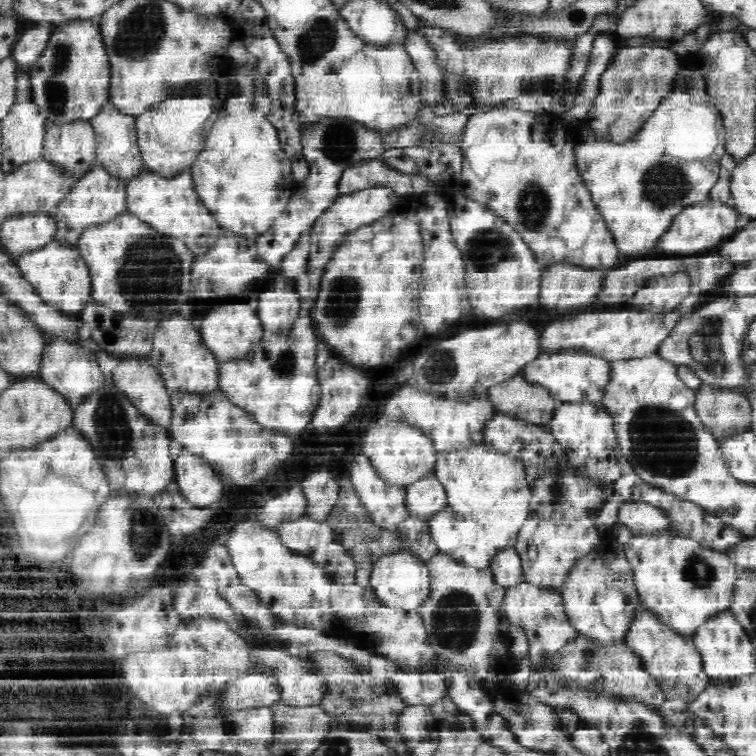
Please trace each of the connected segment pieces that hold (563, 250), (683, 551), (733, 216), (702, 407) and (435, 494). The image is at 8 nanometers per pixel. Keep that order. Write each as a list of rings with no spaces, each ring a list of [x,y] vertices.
[[[514,105],[489,106],[480,108],[476,114],[469,117],[466,130],[463,132],[460,145],[464,151],[464,164],[460,182],[465,196],[476,201],[482,206],[493,210],[498,216],[506,219],[517,231],[518,234],[526,241],[526,244],[534,252],[537,261],[542,266],[550,265],[550,262],[572,262],[574,265],[582,265],[584,267],[593,267],[596,269],[610,268],[612,264],[618,262],[618,247],[610,230],[606,224],[605,218],[598,210],[597,202],[594,202],[593,195],[589,186],[585,182],[580,170],[577,167],[577,143],[571,135],[571,126],[563,120],[563,115],[552,116],[552,114],[539,114],[538,112],[527,112],[516,108]]]
[[[633,534],[625,544],[625,554],[633,570],[633,581],[639,598],[662,622],[680,634],[693,635],[710,614],[716,614],[731,606],[741,570],[727,550],[714,550],[696,538],[684,534]]]
[[[708,199],[704,203],[693,204],[683,209],[674,218],[669,229],[657,242],[656,250],[662,248],[664,252],[672,252],[672,254],[694,254],[694,252],[718,246],[718,244],[722,243],[722,240],[726,240],[738,230],[740,214],[741,212],[732,202]]]
[[[703,384],[696,389],[695,412],[702,426],[717,438],[718,444],[751,428],[753,411],[749,398],[730,389]]]
[[[433,469],[407,485],[405,501],[412,514],[429,519],[436,510],[447,505],[447,498],[445,486],[438,480],[438,475]]]

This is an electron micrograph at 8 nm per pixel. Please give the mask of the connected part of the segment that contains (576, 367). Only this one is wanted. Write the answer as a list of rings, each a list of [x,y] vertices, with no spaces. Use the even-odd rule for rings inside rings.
[[[562,349],[554,352],[542,351],[520,371],[528,382],[545,386],[562,402],[601,403],[604,386],[610,376],[609,361],[586,349]]]

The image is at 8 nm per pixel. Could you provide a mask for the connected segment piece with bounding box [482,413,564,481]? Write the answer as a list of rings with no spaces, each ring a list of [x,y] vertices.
[[[503,413],[498,414],[493,421],[486,425],[482,441],[497,446],[497,449],[502,452],[521,456],[525,462],[529,481],[534,480],[538,474],[544,474],[546,470],[554,468],[556,460],[561,462],[564,454],[561,442],[558,442],[558,439],[550,432],[549,425],[518,419],[513,415]]]

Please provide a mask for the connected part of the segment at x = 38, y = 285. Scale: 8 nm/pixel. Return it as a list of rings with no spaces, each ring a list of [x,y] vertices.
[[[54,238],[38,248],[28,248],[24,254],[16,256],[16,259],[23,278],[34,286],[44,302],[60,313],[78,312],[90,300],[92,278],[76,244]]]

